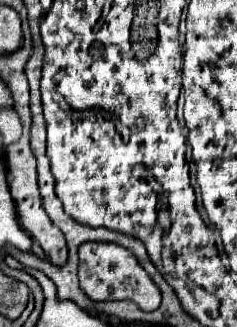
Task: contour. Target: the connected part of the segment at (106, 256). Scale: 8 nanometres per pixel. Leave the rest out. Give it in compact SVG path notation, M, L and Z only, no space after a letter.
M82 243L78 249L80 265L78 265L78 279L80 289L92 301L120 301L128 299L134 301L144 311L154 311L160 305L160 291L152 283L150 275L132 255L132 251L116 245L116 243Z

